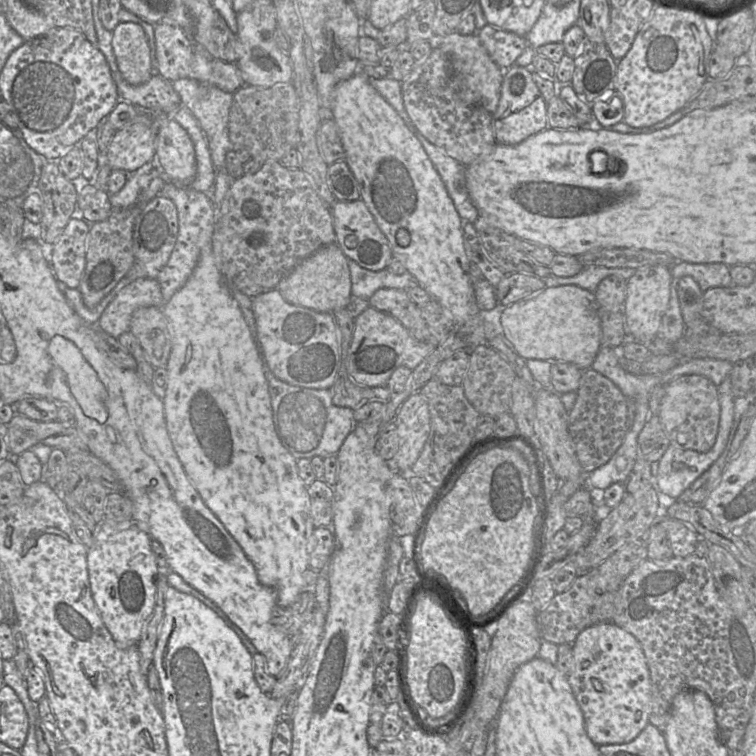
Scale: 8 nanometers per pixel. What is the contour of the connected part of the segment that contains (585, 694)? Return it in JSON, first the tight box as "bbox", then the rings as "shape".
{"bbox":[567,622,651,746],"shape":[[[613,622],[593,624],[572,643],[572,666],[567,681],[582,711],[586,734],[597,746],[626,744],[649,724],[651,681],[639,641]]]}

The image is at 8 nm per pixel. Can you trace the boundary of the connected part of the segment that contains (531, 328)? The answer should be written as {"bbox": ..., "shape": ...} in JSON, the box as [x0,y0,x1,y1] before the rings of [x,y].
{"bbox":[500,286,602,371],"shape":[[[557,286],[544,288],[507,307],[500,314],[500,324],[505,339],[523,359],[544,360],[552,363],[570,363],[582,371],[591,368],[602,347],[599,306],[595,295],[578,286]]]}

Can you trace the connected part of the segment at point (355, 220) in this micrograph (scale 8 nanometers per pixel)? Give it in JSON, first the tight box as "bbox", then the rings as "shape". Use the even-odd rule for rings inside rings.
{"bbox":[330,199,392,271],"shape":[[[361,199],[350,202],[336,200],[330,206],[330,209],[336,235],[335,243],[341,248],[345,256],[352,259],[361,268],[370,271],[385,269],[392,258],[391,248],[364,201]],[[349,235],[353,235],[356,238],[357,243],[354,248],[348,248],[345,244],[345,238]]]}

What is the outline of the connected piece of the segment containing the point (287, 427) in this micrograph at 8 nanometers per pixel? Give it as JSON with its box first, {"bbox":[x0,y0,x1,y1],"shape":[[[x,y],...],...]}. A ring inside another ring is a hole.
{"bbox":[263,360,356,459],"shape":[[[263,360],[263,372],[268,383],[272,407],[274,430],[282,446],[296,459],[311,459],[314,456],[325,458],[336,456],[346,437],[352,432],[356,422],[353,410],[336,406],[332,402],[331,389],[311,389],[288,384],[276,378]]]}

